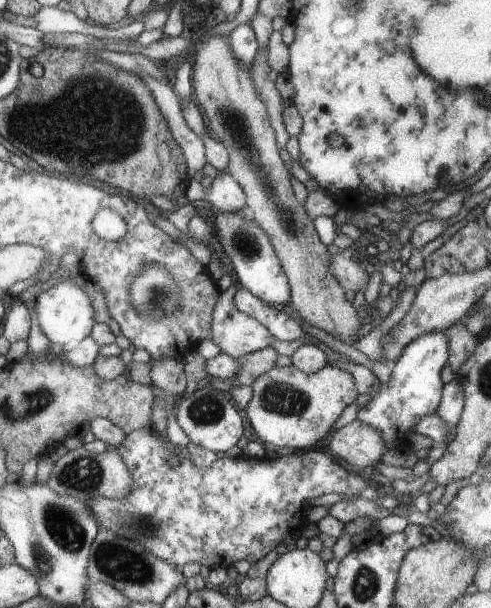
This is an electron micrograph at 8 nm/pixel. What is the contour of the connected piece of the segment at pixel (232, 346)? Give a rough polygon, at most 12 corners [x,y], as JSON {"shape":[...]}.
{"shape":[[233,283],[212,310],[210,340],[234,359],[275,342],[234,306]]}

